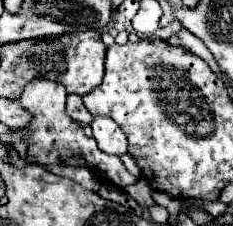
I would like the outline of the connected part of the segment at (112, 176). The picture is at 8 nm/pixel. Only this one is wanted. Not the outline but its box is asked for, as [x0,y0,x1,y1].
[17,79,137,187]

